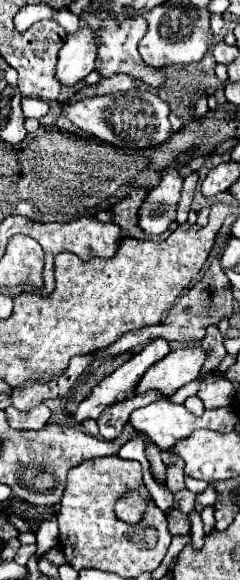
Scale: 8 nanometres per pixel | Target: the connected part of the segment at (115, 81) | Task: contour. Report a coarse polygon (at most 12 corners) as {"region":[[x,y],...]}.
{"region":[[101,77],[97,85],[79,87],[81,97],[105,95],[137,87],[135,77]]}

